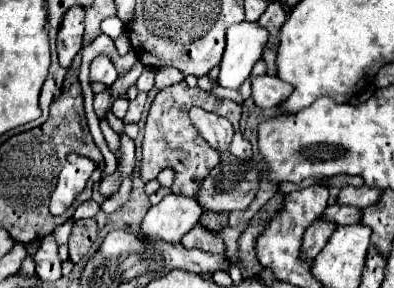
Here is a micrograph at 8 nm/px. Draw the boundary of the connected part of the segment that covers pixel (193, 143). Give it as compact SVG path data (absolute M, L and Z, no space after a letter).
M179 82L175 86L159 90L155 100L151 102L147 122L145 122L143 160L141 160L141 168L139 168L139 178L143 182L149 182L149 180L155 180L161 170L171 168L175 172L175 180L173 180L171 190L187 194L187 196L197 196L203 180L219 164L219 152L215 148L211 148L201 138L197 128L191 124L191 120L189 120L189 108L191 106L199 106L207 112L215 112L233 124L235 136L233 136L233 142L229 144L229 152L233 156L237 156L241 160L249 160L251 158L251 144L239 130L239 118L241 118L241 106L239 104L235 104L231 100L219 100L213 92L205 92L201 88L189 88L185 82Z

